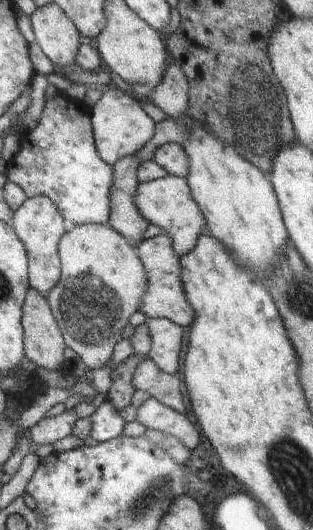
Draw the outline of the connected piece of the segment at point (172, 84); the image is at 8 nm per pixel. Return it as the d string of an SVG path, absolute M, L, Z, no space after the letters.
M172 59L166 69L163 81L154 89L153 95L148 97L169 118L176 121L188 109L188 81L181 66Z

